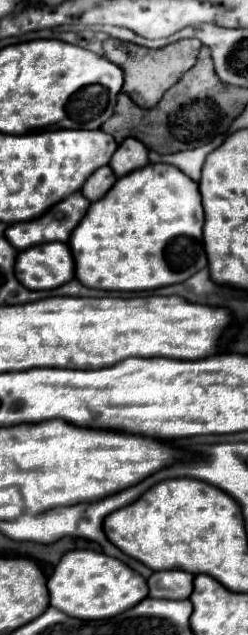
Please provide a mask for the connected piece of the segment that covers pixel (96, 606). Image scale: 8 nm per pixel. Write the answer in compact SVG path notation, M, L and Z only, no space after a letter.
M69 551L47 581L51 607L77 619L109 619L147 597L145 579L123 561L95 551Z

